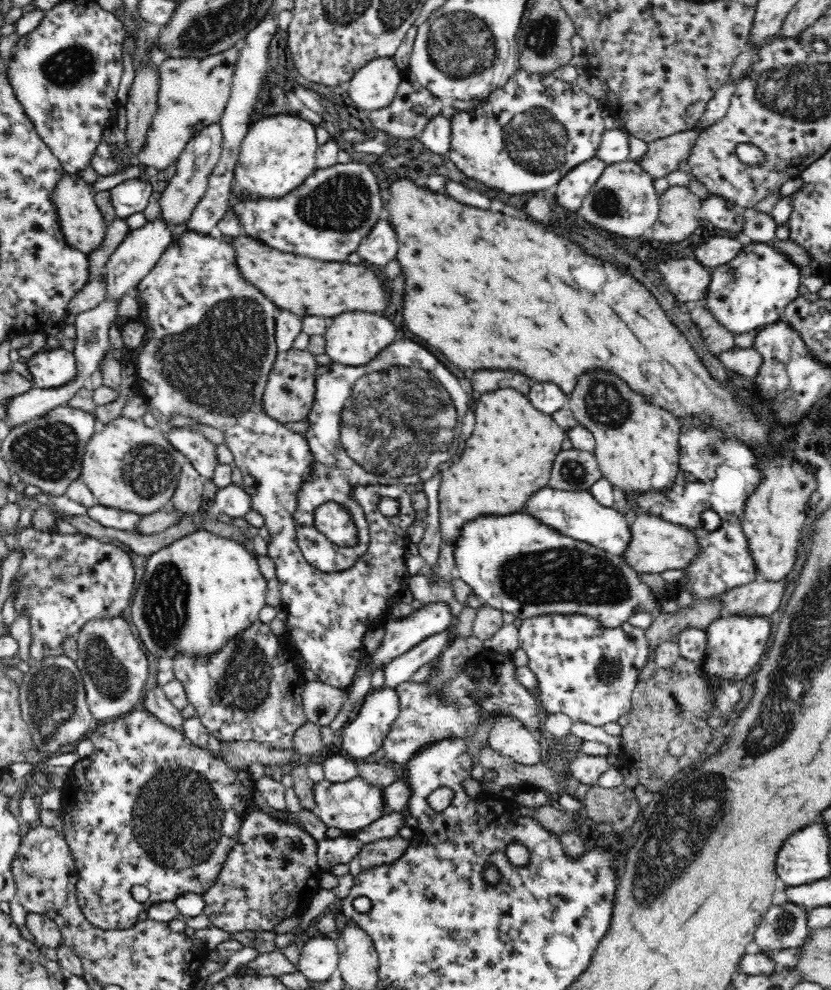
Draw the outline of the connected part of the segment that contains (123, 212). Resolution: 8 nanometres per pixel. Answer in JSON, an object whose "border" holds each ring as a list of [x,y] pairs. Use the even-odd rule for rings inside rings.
{"border":[[[144,177],[128,179],[110,189],[110,196],[118,218],[140,213],[147,207],[152,194],[152,185]]]}

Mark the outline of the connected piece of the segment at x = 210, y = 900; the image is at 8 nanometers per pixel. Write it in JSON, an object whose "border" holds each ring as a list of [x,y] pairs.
{"border":[[[255,805],[245,815],[239,830],[238,843],[228,854],[216,882],[202,894],[203,913],[214,927],[226,930],[231,935],[240,931],[272,931],[286,918],[302,916],[320,890],[319,882],[324,870],[317,862],[317,850],[318,841],[300,823],[284,818],[267,807]]]}

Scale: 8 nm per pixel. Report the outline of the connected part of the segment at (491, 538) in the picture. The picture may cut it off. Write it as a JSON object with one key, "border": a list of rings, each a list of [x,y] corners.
{"border":[[[512,514],[512,516],[500,516],[500,518],[498,516],[484,516],[484,518],[470,521],[463,526],[459,541],[455,544],[454,558],[457,567],[456,575],[472,589],[473,595],[480,604],[491,606],[502,612],[512,612],[522,620],[549,614],[579,614],[596,619],[604,628],[616,628],[627,624],[628,618],[637,612],[648,612],[653,617],[662,614],[661,605],[664,599],[655,596],[656,594],[650,590],[650,587],[640,580],[640,574],[634,571],[624,558],[596,548],[587,542],[570,538],[559,530],[554,530],[551,526],[544,524],[541,520],[532,518],[530,514]]]}

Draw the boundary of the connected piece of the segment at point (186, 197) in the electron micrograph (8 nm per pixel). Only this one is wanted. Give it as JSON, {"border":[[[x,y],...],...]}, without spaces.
{"border":[[[212,122],[212,124],[208,124],[206,128],[200,130],[195,137],[192,137],[180,153],[180,156],[178,156],[176,173],[172,179],[168,180],[167,187],[159,200],[160,215],[168,225],[188,222],[192,211],[204,196],[210,172],[219,161],[222,141],[223,132],[219,122]]]}

